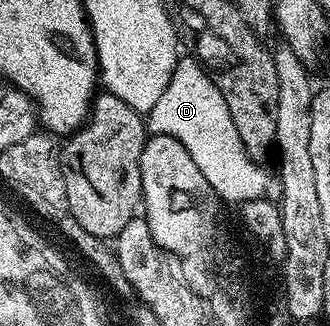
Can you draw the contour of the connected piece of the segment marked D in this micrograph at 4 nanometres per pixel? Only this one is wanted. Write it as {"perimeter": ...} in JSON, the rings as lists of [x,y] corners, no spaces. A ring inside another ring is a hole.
{"perimeter":[[[182,56],[173,68],[171,83],[167,83],[159,103],[147,114],[147,129],[150,134],[162,133],[179,139],[222,202],[240,203],[266,196],[269,181],[257,166],[260,164],[243,147],[243,139],[235,131],[235,119],[227,111],[227,99],[223,99],[201,62],[192,56]]]}

